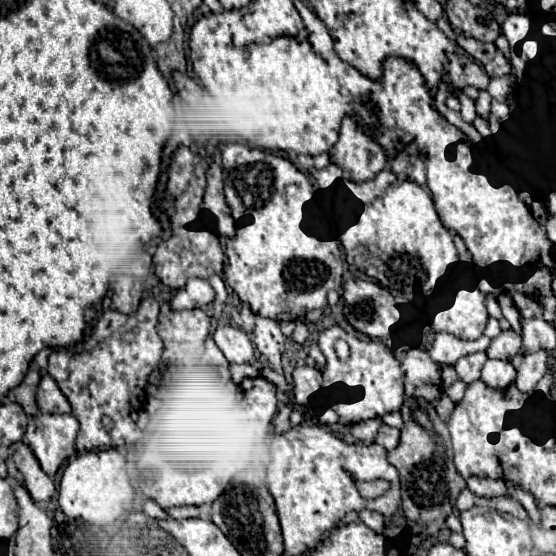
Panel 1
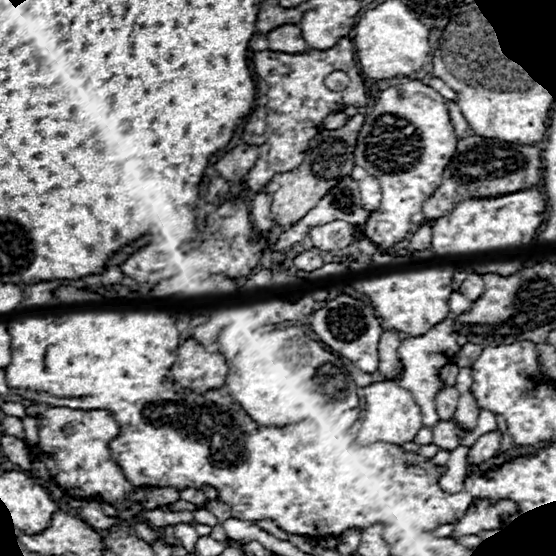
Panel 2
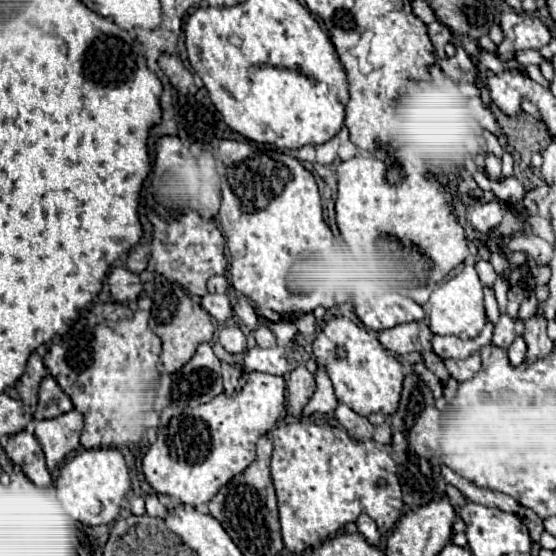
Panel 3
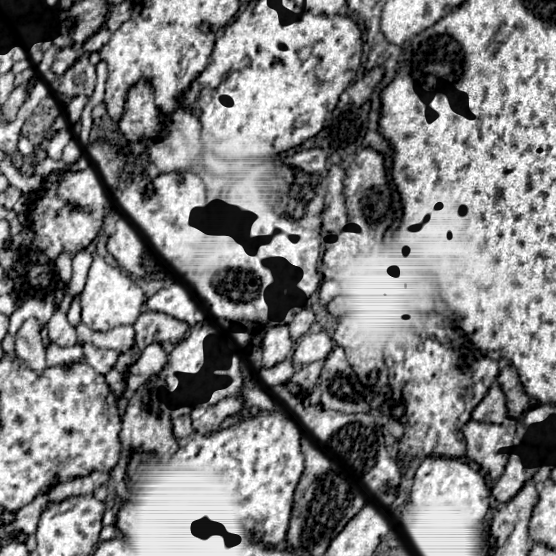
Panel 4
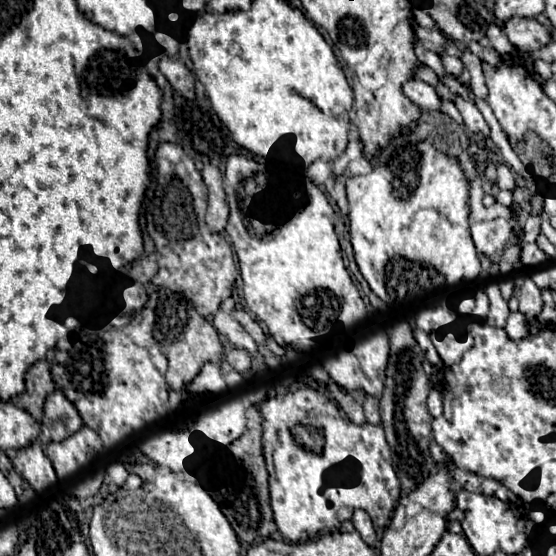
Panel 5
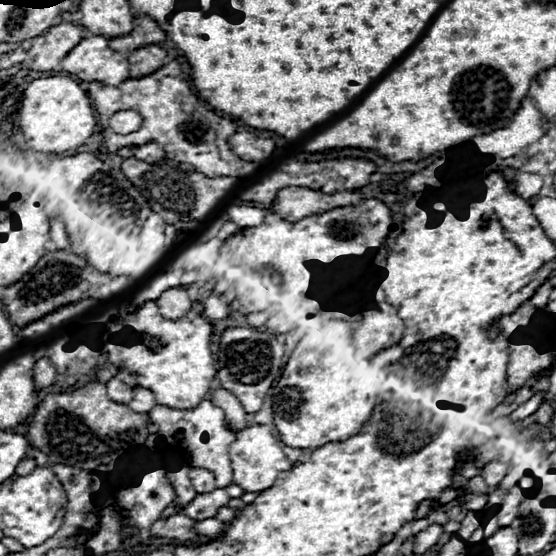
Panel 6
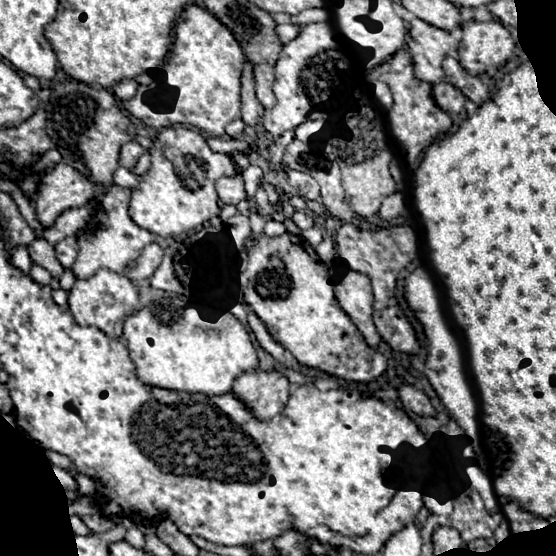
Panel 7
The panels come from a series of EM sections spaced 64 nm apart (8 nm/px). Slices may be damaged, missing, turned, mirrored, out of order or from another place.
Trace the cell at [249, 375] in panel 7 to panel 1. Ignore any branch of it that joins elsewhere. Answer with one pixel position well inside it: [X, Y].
[361, 156]

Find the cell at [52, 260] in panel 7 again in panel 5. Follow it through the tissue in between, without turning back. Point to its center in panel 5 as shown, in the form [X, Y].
[500, 312]

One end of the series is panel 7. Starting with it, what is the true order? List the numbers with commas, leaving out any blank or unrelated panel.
7, 6, 2, 1, 4, 3, 5

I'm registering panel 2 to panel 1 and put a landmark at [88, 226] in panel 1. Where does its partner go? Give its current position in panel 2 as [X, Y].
[151, 157]

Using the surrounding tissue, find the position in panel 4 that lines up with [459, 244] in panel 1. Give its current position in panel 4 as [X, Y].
[110, 234]

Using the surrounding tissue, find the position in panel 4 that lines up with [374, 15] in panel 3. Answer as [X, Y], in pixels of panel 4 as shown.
[170, 23]

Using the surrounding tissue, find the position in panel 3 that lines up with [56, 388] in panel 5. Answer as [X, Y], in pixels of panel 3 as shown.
[50, 374]

